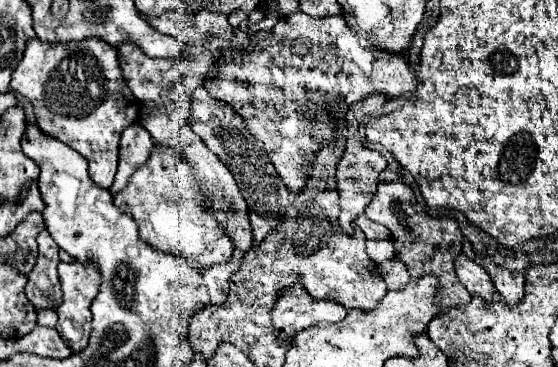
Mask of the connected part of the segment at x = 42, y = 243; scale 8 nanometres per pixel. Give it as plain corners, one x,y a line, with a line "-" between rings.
44,230
38,236
38,246
40,246
38,262
36,262
36,268
32,270
32,274
28,274
24,292
26,292
26,298
34,304
34,308
38,308
38,310
52,308
54,310
62,302
62,290
60,290
60,280
58,280
58,272
56,272
56,266
60,262
60,258
58,258
60,246
54,242
54,238
50,236
48,230

